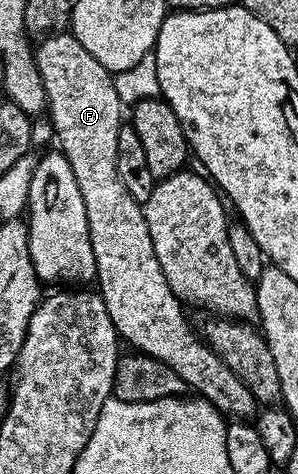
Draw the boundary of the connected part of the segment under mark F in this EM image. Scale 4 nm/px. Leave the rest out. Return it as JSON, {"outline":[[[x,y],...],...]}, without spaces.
{"outline":[[[71,33],[48,34],[40,38],[38,43],[33,51],[35,64],[45,85],[54,138],[58,150],[62,151],[73,169],[73,177],[77,177],[77,189],[81,189],[81,197],[85,201],[89,241],[93,245],[95,258],[97,294],[103,298],[105,309],[120,340],[126,346],[128,343],[131,346],[128,348],[134,349],[138,354],[148,355],[169,365],[169,369],[173,369],[173,373],[177,373],[177,377],[181,377],[181,381],[185,381],[196,396],[209,400],[228,420],[254,420],[257,404],[253,393],[249,393],[249,388],[241,382],[241,377],[237,377],[237,373],[233,373],[233,369],[229,369],[229,365],[225,365],[225,361],[221,361],[221,357],[211,351],[197,334],[196,328],[194,331],[187,324],[184,304],[173,293],[173,289],[169,289],[169,281],[165,281],[165,273],[161,273],[161,261],[157,261],[157,253],[153,253],[153,237],[149,237],[143,204],[129,197],[129,189],[125,189],[125,185],[121,185],[121,177],[117,177],[117,133],[125,119],[125,107],[117,97],[112,73]]]}

